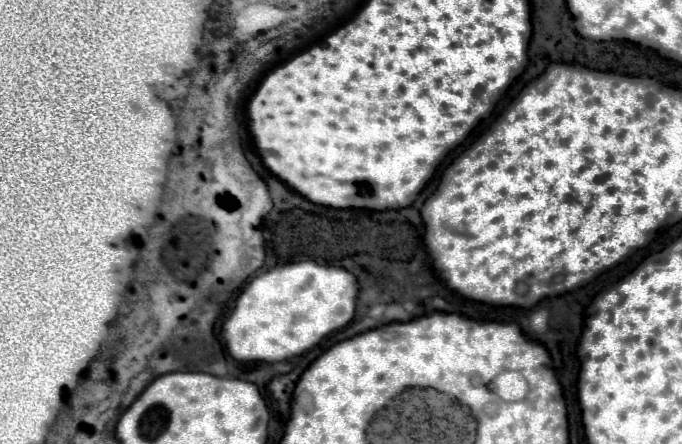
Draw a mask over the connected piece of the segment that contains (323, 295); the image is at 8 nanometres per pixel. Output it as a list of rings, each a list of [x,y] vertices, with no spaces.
[[[316,262],[286,264],[258,274],[238,294],[234,310],[222,322],[228,354],[238,362],[282,362],[300,356],[354,318],[356,294],[358,282],[350,272]]]

